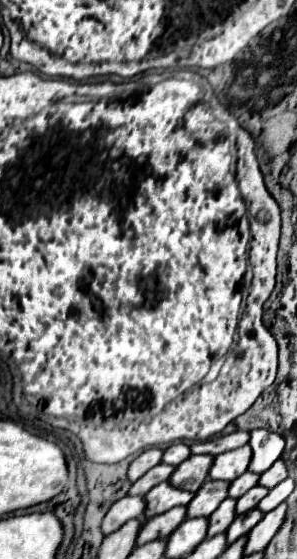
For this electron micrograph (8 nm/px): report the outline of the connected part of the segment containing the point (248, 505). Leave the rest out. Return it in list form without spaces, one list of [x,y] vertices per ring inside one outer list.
[[[261,485],[253,487],[253,489],[251,489],[251,491],[247,491],[241,499],[237,499],[237,513],[241,515],[241,513],[247,513],[247,511],[255,509],[255,507],[257,507],[257,503],[259,503],[267,493],[269,493],[269,489],[261,487]]]

